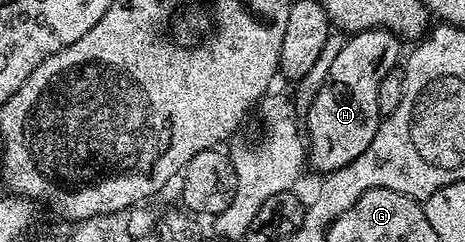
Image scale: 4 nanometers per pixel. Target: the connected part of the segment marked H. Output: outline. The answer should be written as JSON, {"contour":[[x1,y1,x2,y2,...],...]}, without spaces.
{"contour":[[386,28,354,32,346,39,343,50,335,57,335,63,328,71,323,84,319,86,319,92,315,94,315,102,311,102,311,110,303,118,303,128,307,133,307,160,311,166,313,163,315,171,328,174,339,170,355,158,359,158,359,154,363,154,367,146,371,146,371,138,375,138,377,128,383,119,379,86,383,78,387,78,387,74,402,63,401,47,403,47,401,37,387,31]]}

